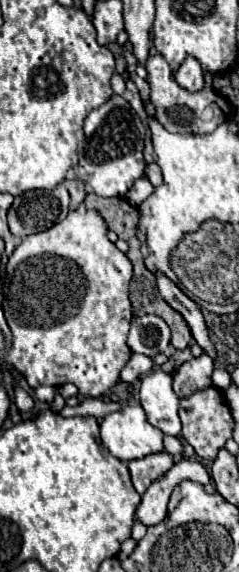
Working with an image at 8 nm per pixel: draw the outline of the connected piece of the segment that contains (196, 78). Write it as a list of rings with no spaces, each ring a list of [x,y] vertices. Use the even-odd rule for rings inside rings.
[[[186,58],[182,62],[182,66],[176,72],[176,82],[186,88],[186,90],[200,90],[204,86],[202,80],[202,66],[198,66],[196,58]]]

